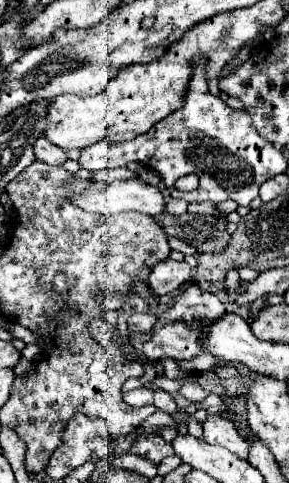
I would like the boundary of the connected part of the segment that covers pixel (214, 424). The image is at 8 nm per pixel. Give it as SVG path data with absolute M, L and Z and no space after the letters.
M208 415L206 421L202 423L202 427L204 427L204 441L206 443L226 447L240 459L248 457L250 443L238 435L238 431L234 429L234 425L228 419L224 419L220 415Z

